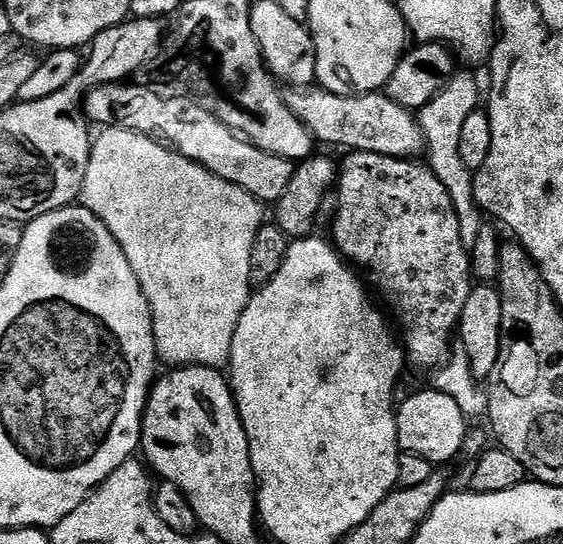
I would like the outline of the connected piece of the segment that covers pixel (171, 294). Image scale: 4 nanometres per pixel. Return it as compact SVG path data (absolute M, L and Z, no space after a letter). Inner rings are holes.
M107 126L102 129L100 136L94 137L91 146L91 158L87 167L81 204L90 210L97 218L105 222L105 226L117 238L121 250L125 250L125 258L129 258L129 266L137 274L137 282L149 302L151 321L155 331L155 348L159 352L160 361L168 367L204 367L224 369L231 360L233 334L237 330L237 322L241 322L241 314L245 306L251 301L253 285L251 283L251 251L253 242L257 238L259 228L265 222L263 216L264 205L255 196L249 195L241 186L233 182L225 182L225 178L217 178L217 174L210 172L205 166L193 162L176 152L166 143L141 132L133 132L122 126Z

